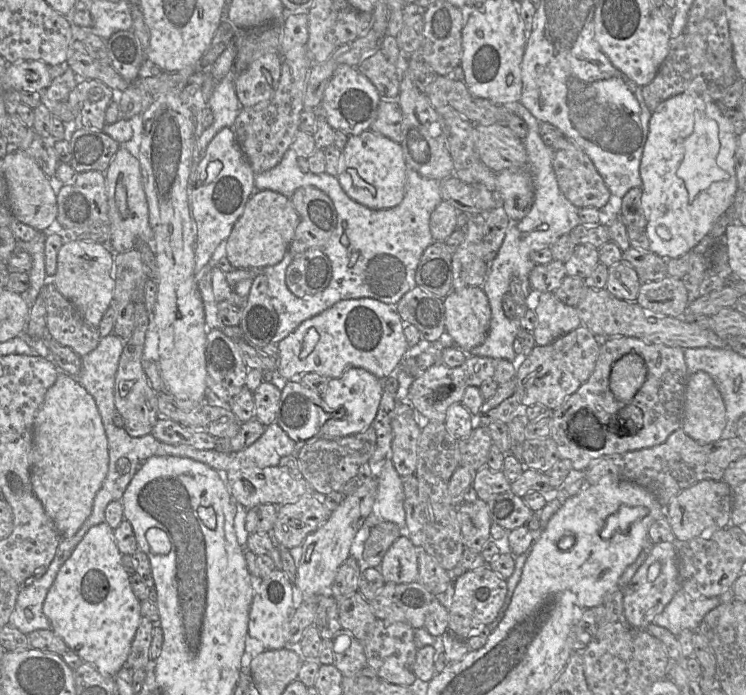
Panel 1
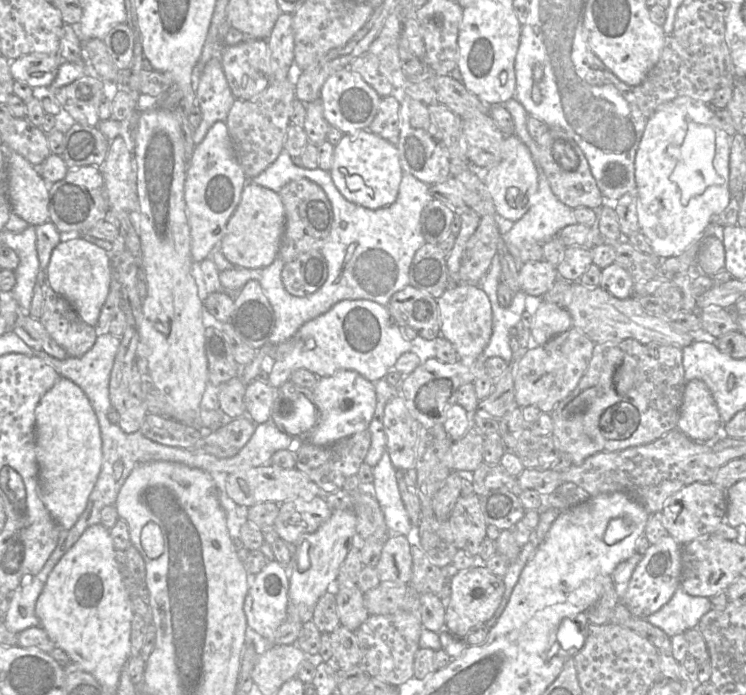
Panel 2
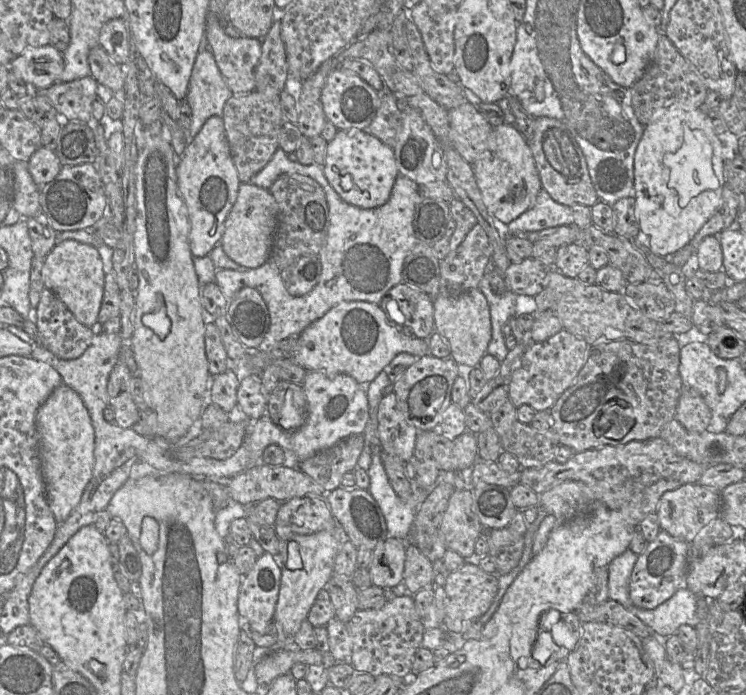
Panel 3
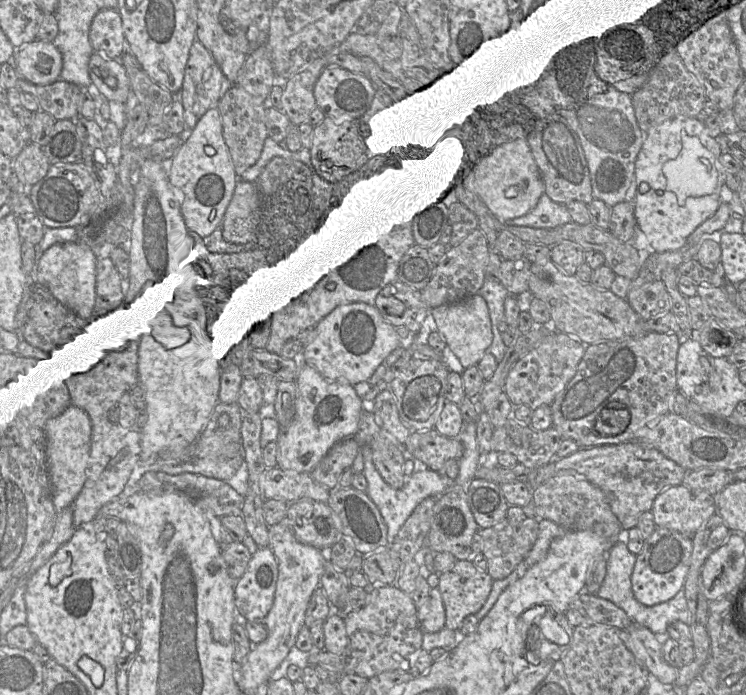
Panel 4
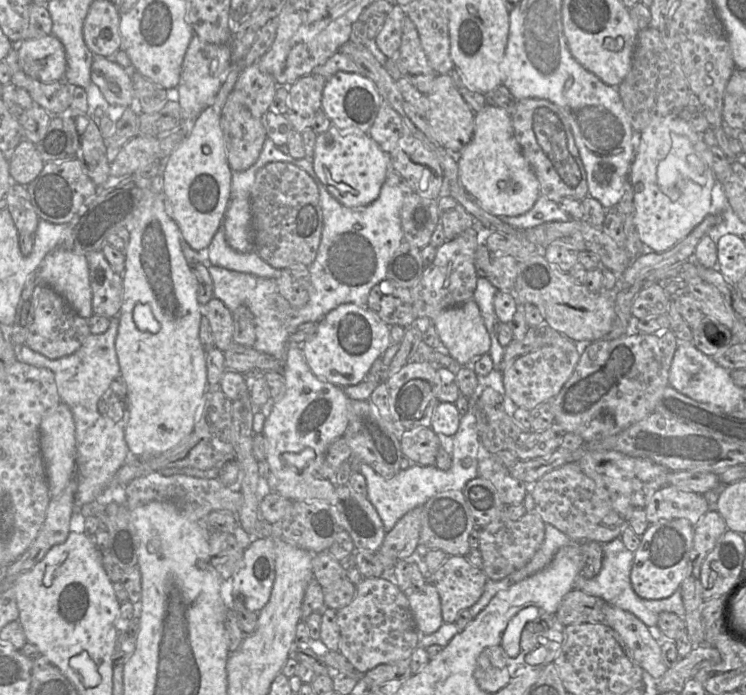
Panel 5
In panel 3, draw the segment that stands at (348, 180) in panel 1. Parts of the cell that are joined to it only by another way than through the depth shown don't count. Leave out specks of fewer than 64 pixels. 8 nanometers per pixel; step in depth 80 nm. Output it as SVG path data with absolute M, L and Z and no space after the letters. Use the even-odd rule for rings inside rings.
M359 129L338 130L334 139L327 144L323 172L343 201L363 209L384 205L399 175L393 148L368 131Z

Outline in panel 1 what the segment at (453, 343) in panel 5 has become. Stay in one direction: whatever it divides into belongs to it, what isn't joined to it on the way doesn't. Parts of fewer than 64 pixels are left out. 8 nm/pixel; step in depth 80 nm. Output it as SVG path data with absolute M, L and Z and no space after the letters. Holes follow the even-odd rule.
M481 287L452 290L443 298L445 331L464 352L481 345L490 328L491 309Z

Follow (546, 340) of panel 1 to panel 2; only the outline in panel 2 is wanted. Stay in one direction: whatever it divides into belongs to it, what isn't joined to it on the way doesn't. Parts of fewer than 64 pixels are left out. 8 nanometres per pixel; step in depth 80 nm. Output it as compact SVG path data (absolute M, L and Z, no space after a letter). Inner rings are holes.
M541 301L533 317L530 329L532 345L543 345L554 336L573 327L571 316L566 308L545 301Z

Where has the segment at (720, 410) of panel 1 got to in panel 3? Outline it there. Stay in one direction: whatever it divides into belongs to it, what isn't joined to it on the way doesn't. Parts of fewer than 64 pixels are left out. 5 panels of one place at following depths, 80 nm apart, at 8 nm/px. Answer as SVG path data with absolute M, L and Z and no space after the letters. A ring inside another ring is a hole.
M684 388L676 408L675 418L691 432L703 432L709 427L712 414L703 397L692 388Z

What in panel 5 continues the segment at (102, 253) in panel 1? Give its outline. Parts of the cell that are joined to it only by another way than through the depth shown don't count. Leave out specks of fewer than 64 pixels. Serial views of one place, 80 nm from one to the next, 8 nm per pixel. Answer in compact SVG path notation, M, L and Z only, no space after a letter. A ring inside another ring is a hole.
M56 247L43 259L39 279L62 295L79 316L91 318L92 291L85 255Z

